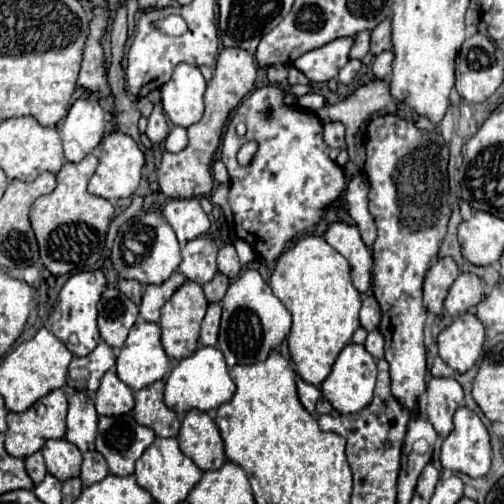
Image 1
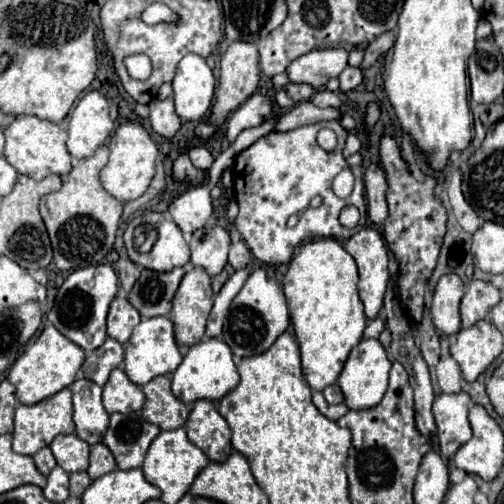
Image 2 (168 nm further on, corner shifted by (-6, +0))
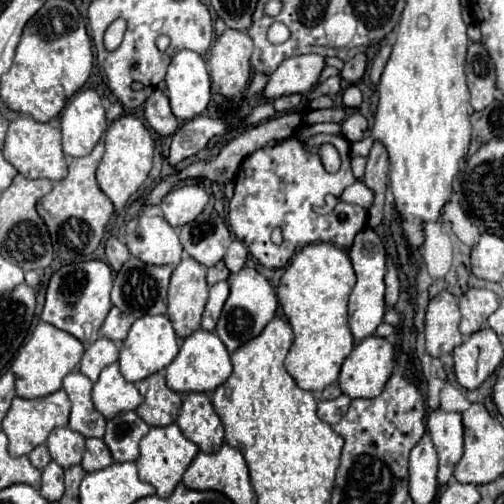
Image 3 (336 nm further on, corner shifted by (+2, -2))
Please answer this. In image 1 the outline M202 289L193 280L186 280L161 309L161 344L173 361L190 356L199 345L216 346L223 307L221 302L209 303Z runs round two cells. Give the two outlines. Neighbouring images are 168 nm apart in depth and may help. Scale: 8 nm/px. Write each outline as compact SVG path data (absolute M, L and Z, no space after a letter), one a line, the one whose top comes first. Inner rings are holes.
M186 280L182 287L174 292L161 309L159 326L161 329L161 344L166 354L173 361L179 361L194 353L199 348L201 323L209 302L202 292L202 286L193 280Z
M221 302L209 303L207 312L201 323L199 345L216 346L222 311L223 307Z

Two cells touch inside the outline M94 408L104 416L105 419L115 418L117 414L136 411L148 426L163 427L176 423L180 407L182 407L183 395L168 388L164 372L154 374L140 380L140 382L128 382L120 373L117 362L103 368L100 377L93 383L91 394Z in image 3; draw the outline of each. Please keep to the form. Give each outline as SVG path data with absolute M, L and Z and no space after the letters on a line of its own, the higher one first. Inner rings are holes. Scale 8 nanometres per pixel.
M117 362L106 366L100 372L100 377L93 383L91 398L94 408L105 419L115 418L120 413L136 411L143 402L143 396L138 392L135 383L124 379Z
M155 372L135 386L143 396L142 404L136 408L139 418L151 427L176 423L184 396L168 388L164 372Z

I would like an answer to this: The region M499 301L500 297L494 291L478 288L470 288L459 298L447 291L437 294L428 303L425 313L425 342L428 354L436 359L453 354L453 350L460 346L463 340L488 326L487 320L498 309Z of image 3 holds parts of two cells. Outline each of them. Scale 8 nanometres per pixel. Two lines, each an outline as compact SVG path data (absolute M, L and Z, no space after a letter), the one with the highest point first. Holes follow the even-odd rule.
M470 288L459 299L460 333L466 339L487 327L487 320L498 309L500 297L492 290Z
M440 292L430 300L425 314L425 342L428 354L436 359L453 354L453 350L465 340L459 330L459 299L451 292Z

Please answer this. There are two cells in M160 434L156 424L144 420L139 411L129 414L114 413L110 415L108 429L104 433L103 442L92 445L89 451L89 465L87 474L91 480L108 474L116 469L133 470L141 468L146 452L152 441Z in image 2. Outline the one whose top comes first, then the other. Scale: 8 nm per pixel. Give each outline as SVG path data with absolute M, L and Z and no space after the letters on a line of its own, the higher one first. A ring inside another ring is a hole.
M139 411L110 415L103 443L114 455L117 469L141 468L152 441L160 434L156 424L144 420Z
M103 442L92 445L89 451L89 465L87 474L91 480L97 480L100 476L117 469L114 455Z

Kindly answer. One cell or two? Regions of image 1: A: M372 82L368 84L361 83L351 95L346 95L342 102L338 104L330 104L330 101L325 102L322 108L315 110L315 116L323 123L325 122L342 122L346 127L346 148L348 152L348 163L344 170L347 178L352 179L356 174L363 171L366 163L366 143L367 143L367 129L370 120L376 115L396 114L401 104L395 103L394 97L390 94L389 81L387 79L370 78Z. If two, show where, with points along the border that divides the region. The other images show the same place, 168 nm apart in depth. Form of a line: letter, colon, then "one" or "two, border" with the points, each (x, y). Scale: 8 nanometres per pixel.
A: one

